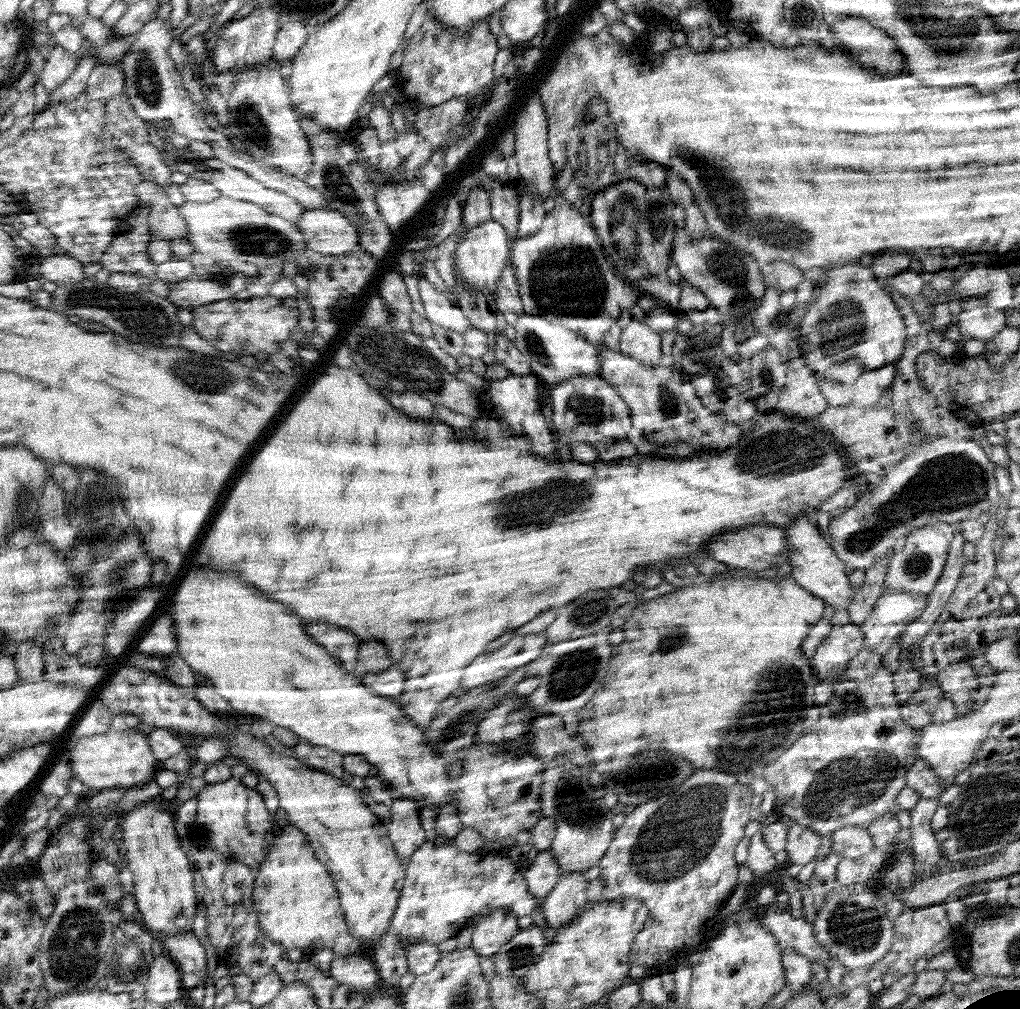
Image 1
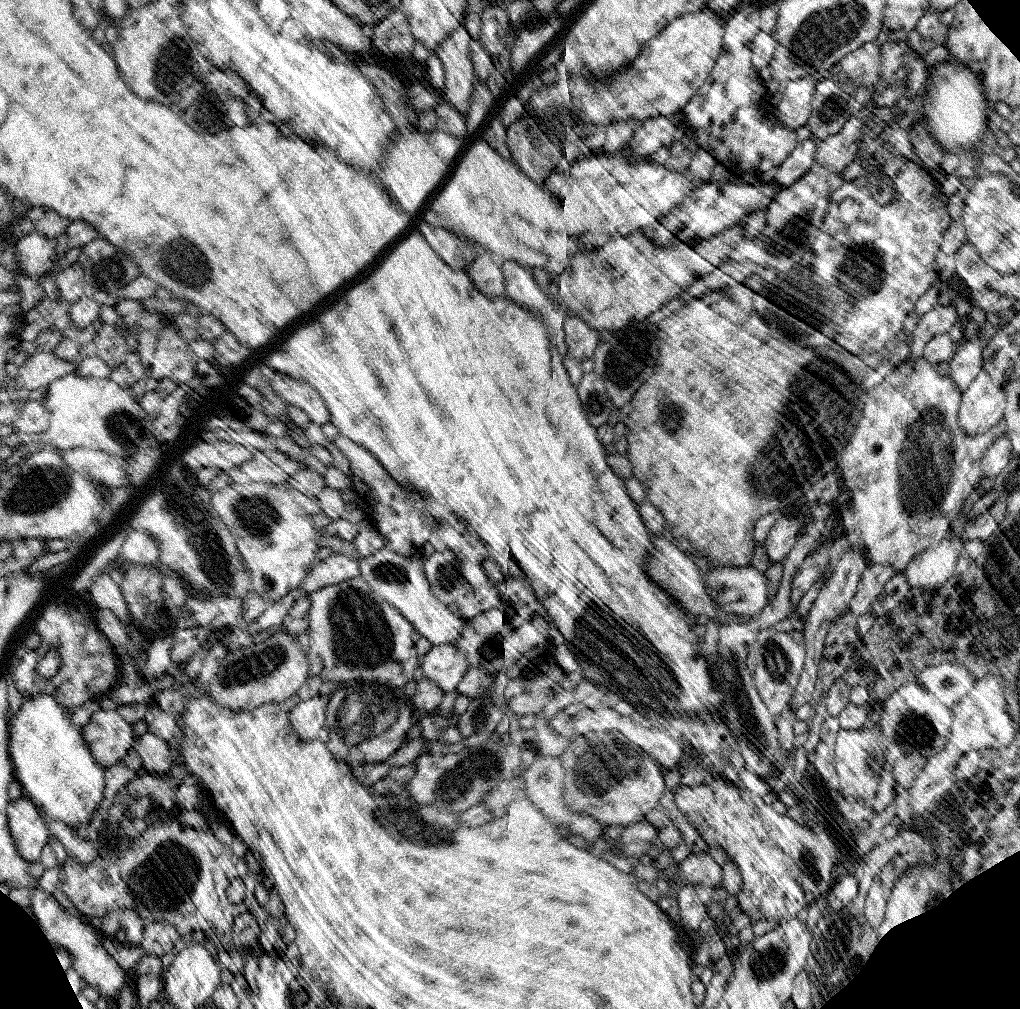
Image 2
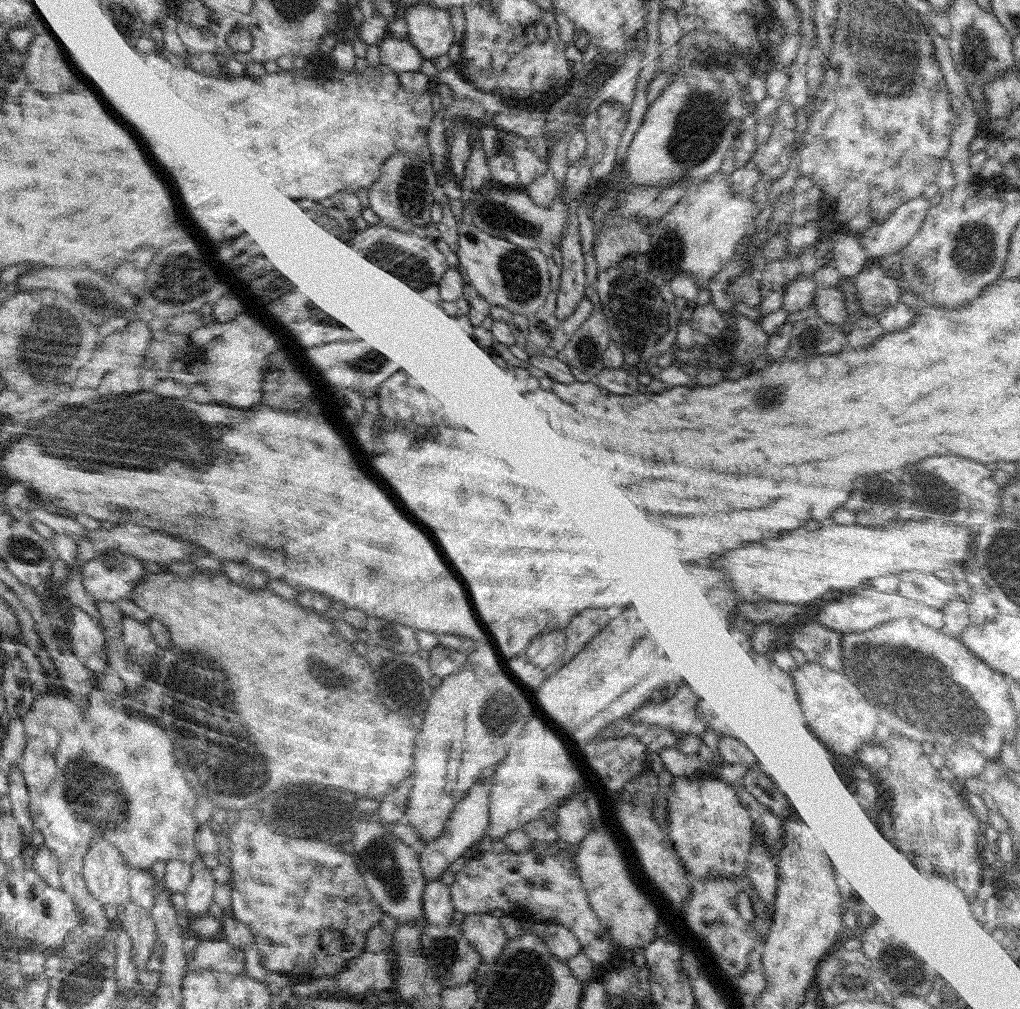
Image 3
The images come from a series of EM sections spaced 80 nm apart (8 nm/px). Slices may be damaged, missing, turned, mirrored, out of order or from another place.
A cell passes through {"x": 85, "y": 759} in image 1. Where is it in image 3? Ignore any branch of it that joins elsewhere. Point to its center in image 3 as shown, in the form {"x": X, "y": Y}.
{"x": 837, "y": 712}

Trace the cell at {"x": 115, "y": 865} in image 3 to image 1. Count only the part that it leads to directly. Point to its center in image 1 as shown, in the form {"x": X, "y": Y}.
{"x": 851, "y": 842}

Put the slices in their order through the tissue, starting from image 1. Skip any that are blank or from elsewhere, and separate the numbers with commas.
1, 2, 3

